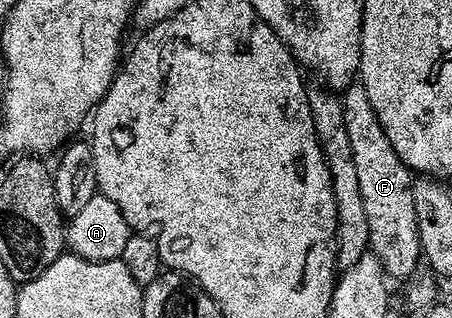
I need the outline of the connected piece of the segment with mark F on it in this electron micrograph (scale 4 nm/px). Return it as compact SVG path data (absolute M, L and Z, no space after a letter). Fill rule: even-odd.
M352 83L342 90L345 132L349 134L349 147L353 147L353 168L357 171L357 184L361 191L361 204L369 225L370 252L383 265L384 274L407 277L421 265L417 214L414 211L413 174L403 160L393 151L381 127L362 83Z

